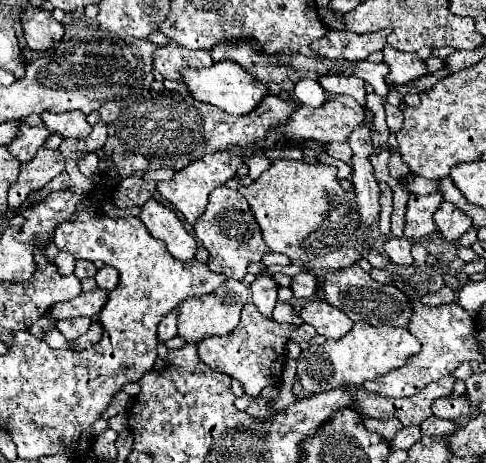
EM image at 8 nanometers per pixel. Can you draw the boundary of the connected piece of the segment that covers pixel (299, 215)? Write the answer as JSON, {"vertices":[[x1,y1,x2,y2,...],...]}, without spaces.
{"vertices":[[276,159,272,165,250,185,238,187,238,191,250,203,250,209,262,229,262,237,272,251,284,253,292,263,308,263,320,255,338,251,356,231,358,231,358,207,354,199,354,189,344,189,338,181,338,169,322,161,294,161]]}

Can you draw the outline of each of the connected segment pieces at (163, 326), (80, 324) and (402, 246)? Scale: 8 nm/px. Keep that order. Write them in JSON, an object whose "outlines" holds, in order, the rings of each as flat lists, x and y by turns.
{"outlines":[[[170,311,170,313,168,313,168,315,162,319,162,323,158,325,158,339,160,339,162,343,178,335,178,329,176,329,178,317,176,317,174,313,176,313,176,311]],[[78,317,78,319,62,319,58,321,56,327,68,341,74,341,90,329,90,323,92,323,90,317]],[[400,237,400,239,390,239,386,245,384,245,384,249,386,249,386,255,390,257,390,261,392,263,396,263,396,265,400,265,400,267,408,267,408,265,412,265,412,255,410,255,410,241,408,239,404,239,404,237]]]}

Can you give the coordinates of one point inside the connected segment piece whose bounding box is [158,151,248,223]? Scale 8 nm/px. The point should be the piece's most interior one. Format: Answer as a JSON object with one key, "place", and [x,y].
{"place":[188,191]}

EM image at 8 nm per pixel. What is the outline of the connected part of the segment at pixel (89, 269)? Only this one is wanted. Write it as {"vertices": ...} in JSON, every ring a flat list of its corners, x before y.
{"vertices":[[76,261,76,271,74,275,78,279,86,279,86,277,92,277,96,273,96,267,92,261]]}

